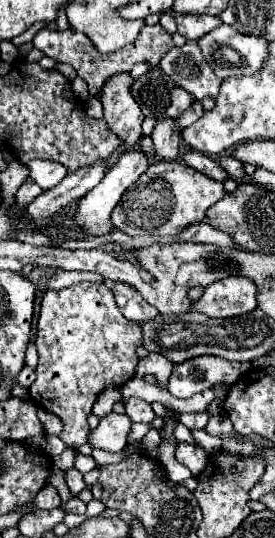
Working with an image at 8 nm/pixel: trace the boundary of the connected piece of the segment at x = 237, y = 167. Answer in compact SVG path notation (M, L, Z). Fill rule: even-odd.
M230 156L220 158L220 166L222 166L222 168L224 168L232 178L236 178L236 180L244 180L244 178L246 178L244 164L242 164L242 162L238 162L236 158L230 158Z

